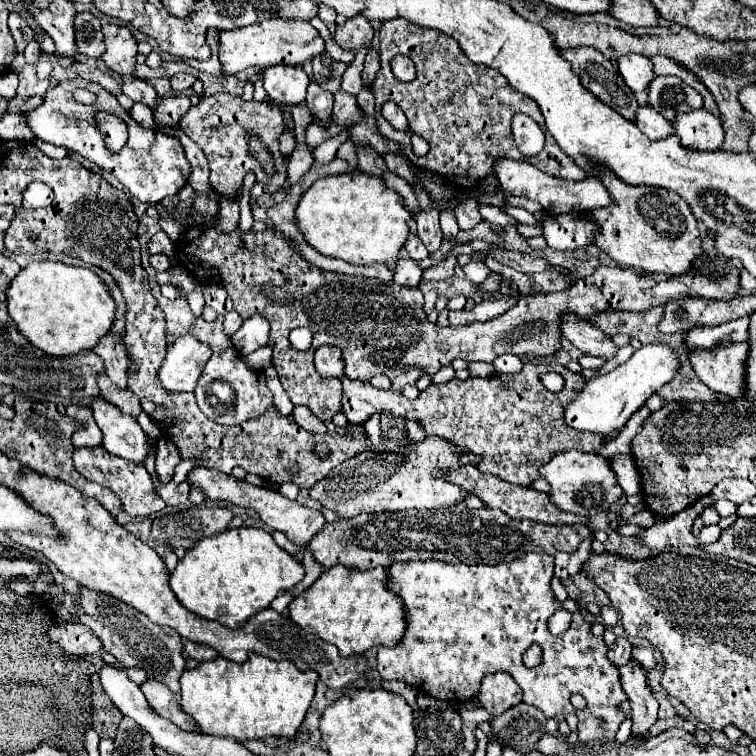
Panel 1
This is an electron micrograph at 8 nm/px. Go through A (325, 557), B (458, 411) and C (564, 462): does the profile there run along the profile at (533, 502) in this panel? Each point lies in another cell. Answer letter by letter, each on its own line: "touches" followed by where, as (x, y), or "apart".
A: touches (532, 519)
B: touches (499, 477)
C: touches (565, 510)

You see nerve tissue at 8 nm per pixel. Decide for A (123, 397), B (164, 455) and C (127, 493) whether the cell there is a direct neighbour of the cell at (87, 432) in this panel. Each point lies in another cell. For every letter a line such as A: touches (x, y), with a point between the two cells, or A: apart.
A: apart
B: apart
C: touches (89, 446)

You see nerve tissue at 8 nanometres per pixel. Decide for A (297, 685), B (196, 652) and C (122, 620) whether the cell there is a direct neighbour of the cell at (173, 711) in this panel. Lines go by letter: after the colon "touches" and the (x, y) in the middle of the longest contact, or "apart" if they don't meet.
A: touches (186, 713)
B: apart
C: touches (164, 684)

